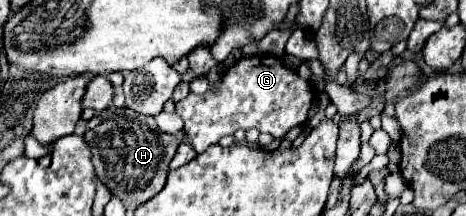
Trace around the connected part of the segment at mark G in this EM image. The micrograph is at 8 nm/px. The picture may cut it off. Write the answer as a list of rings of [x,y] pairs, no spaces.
[[[257,55],[237,61],[223,77],[219,89],[209,89],[205,95],[189,93],[177,103],[177,115],[185,121],[185,133],[197,153],[203,153],[209,145],[215,145],[221,137],[233,135],[237,129],[257,127],[261,133],[269,133],[273,139],[283,139],[293,127],[307,123],[309,109],[317,91],[307,79],[301,79],[297,71],[283,65],[279,57]]]

